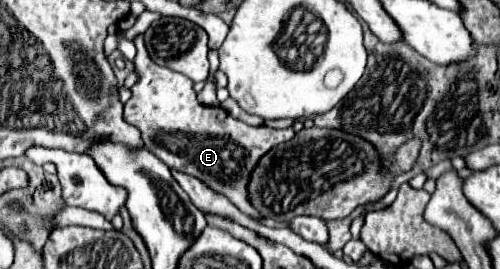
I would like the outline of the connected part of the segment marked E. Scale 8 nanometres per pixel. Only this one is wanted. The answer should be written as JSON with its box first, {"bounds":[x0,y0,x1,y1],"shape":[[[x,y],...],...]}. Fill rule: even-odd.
{"bounds":[124,34,294,218],"shape":[[[144,34],[134,38],[134,46],[138,50],[134,56],[134,72],[138,74],[138,82],[130,88],[132,98],[124,104],[124,120],[142,132],[144,146],[154,156],[162,158],[164,164],[200,178],[212,190],[224,194],[244,214],[260,218],[246,198],[250,172],[262,154],[280,142],[288,142],[294,136],[294,130],[248,126],[240,120],[234,120],[218,106],[202,106],[196,98],[190,78],[150,60],[144,46]],[[236,148],[242,148],[246,154],[236,158]]]}

